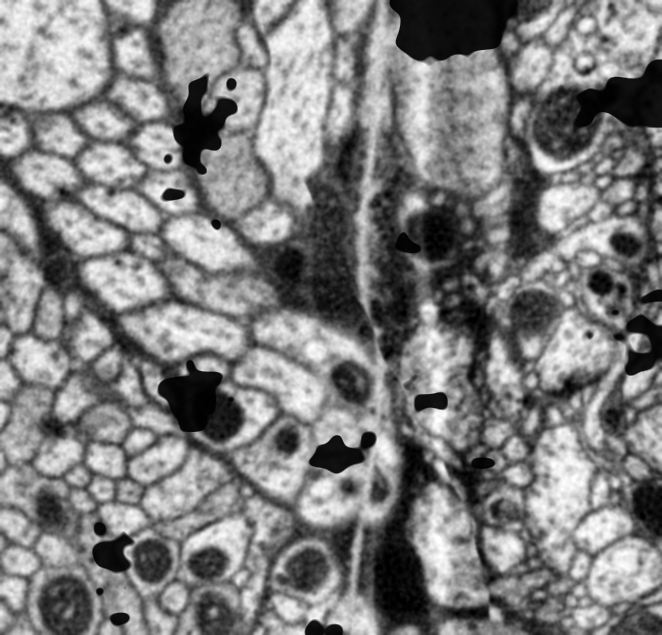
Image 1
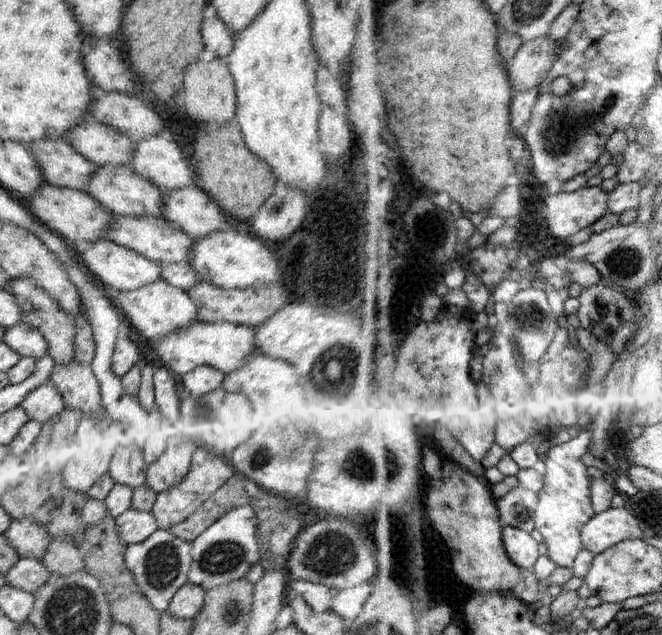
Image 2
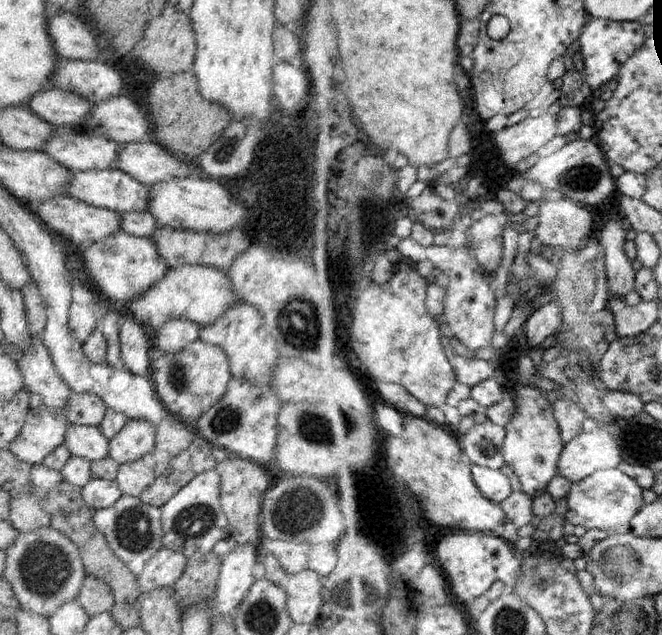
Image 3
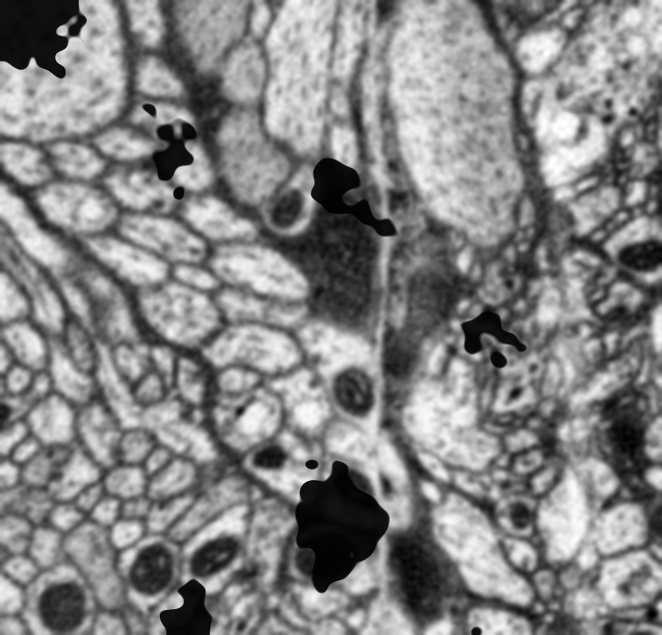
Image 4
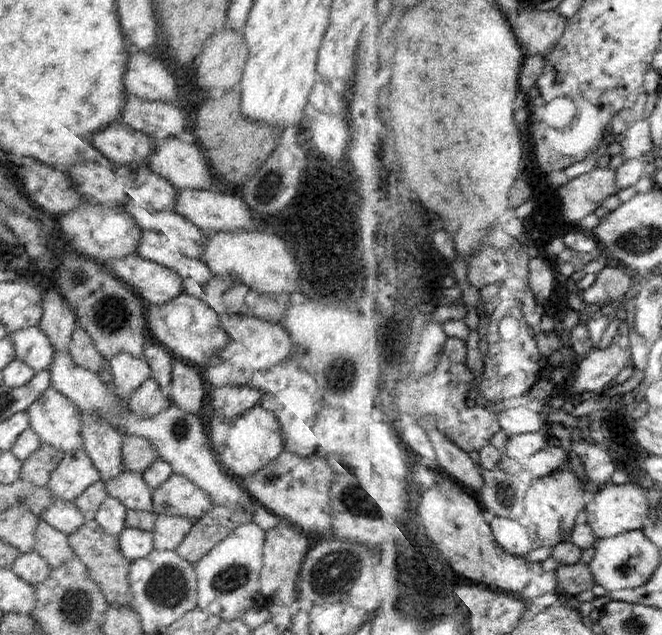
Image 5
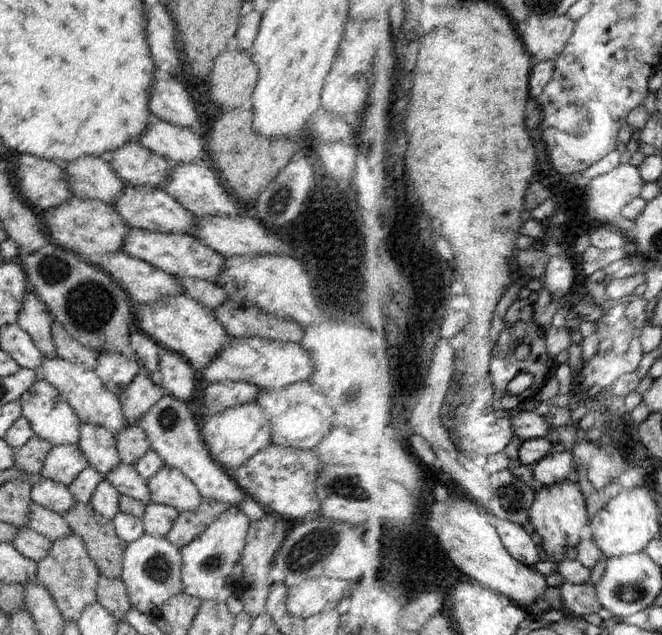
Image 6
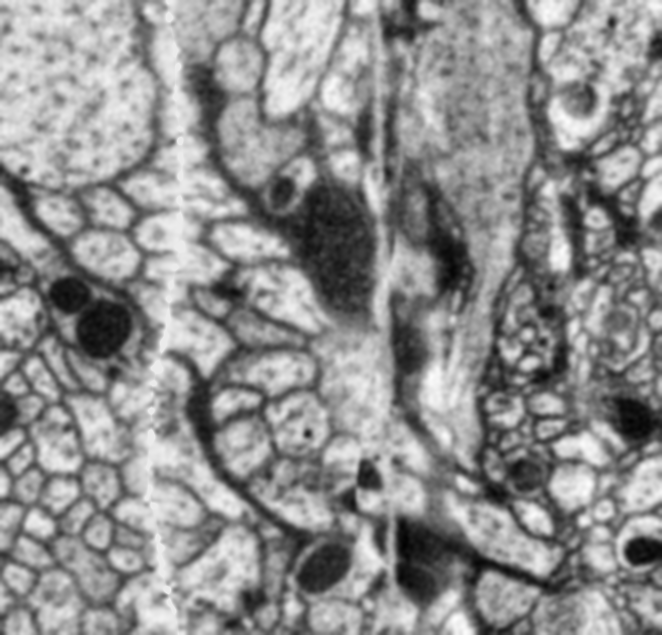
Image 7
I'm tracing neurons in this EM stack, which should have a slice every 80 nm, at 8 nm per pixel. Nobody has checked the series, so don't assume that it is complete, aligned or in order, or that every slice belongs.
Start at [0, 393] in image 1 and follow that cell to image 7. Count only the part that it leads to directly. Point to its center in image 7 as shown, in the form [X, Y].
[58, 451]

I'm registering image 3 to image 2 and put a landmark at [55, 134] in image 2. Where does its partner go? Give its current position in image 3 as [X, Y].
[7, 97]

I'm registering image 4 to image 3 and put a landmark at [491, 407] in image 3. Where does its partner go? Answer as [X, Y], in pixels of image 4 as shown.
[529, 477]

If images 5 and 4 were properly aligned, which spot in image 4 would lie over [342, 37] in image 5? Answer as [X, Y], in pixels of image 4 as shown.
[350, 49]

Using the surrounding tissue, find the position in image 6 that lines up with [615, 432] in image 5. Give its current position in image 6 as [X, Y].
[618, 434]

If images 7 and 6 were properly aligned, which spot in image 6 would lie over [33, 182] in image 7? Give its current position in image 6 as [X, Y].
[33, 156]

